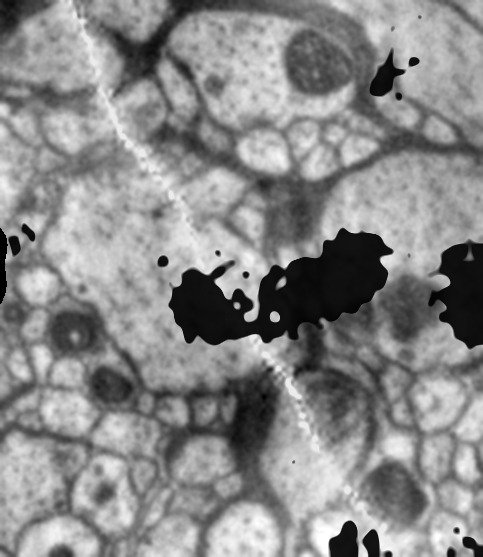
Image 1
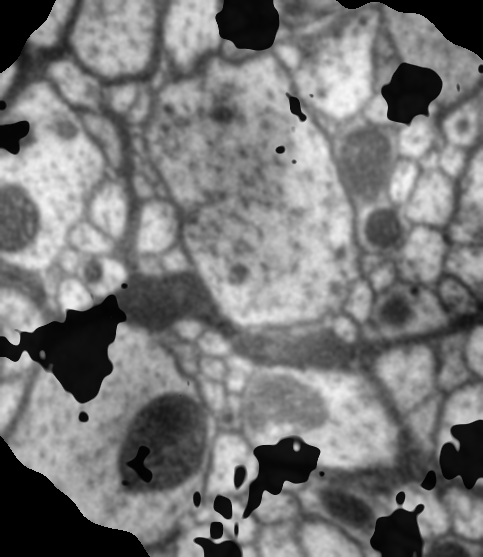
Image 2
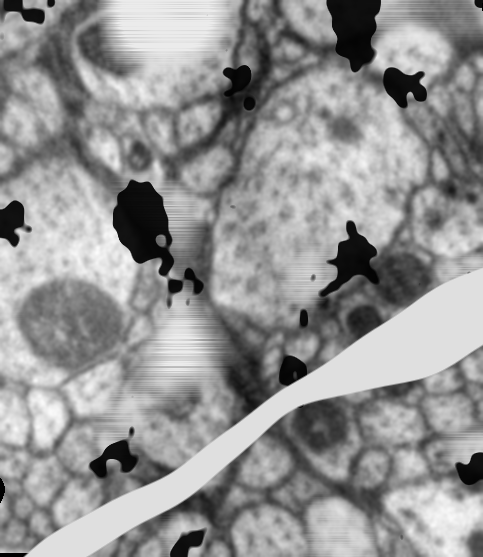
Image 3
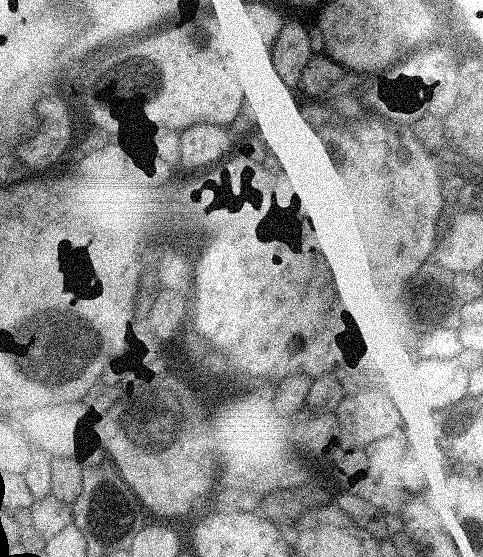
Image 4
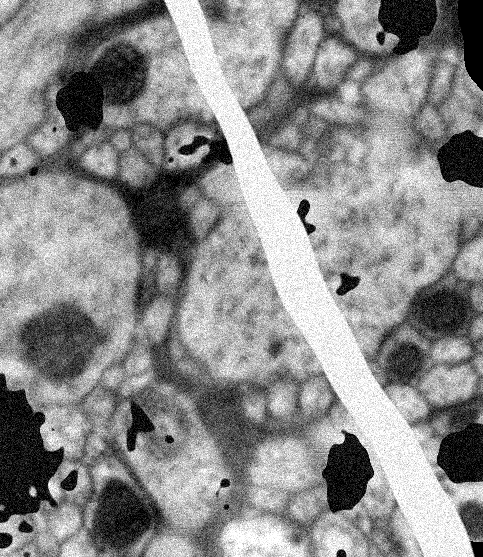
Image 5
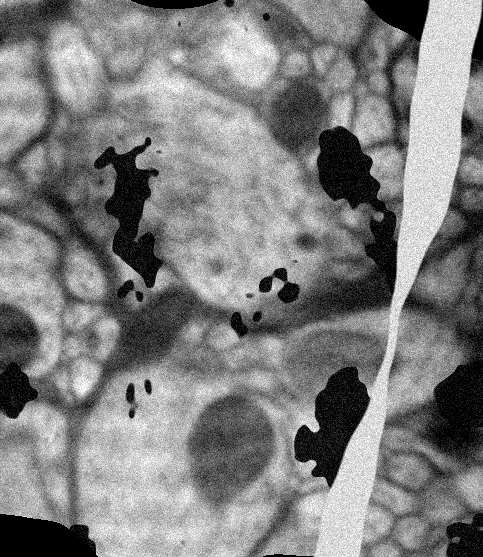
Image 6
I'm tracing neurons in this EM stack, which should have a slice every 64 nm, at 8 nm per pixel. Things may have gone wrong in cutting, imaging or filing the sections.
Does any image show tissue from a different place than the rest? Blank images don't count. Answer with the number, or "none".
none

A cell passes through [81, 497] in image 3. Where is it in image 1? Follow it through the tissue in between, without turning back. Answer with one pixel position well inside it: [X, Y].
[446, 536]

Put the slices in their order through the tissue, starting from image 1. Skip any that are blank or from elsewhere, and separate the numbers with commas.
1, 5, 4, 6, 2, 3

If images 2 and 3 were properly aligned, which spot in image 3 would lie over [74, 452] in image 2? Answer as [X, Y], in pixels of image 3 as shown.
[25, 246]

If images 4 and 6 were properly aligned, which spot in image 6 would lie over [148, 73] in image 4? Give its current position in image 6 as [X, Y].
[0, 319]

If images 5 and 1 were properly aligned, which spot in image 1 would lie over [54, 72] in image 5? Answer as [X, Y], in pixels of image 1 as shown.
[382, 48]

